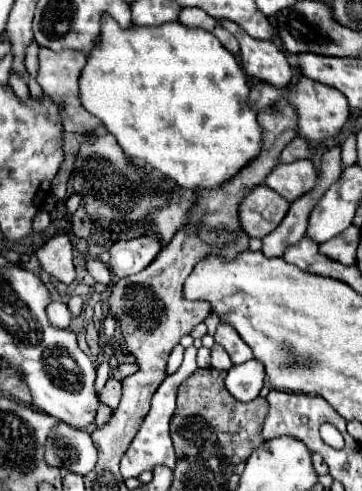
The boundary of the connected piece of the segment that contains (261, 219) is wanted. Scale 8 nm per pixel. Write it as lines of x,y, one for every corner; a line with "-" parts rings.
265,184
253,186
239,204
241,228
251,238
263,238
279,226
289,210
289,202

